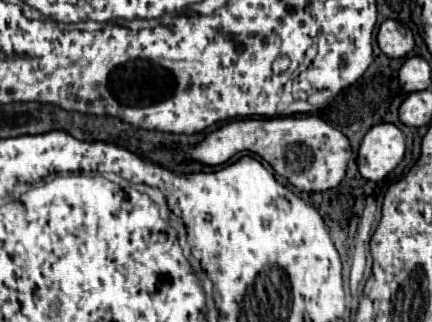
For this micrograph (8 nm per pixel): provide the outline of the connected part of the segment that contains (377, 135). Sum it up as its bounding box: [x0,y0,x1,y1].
[357,124,405,178]

